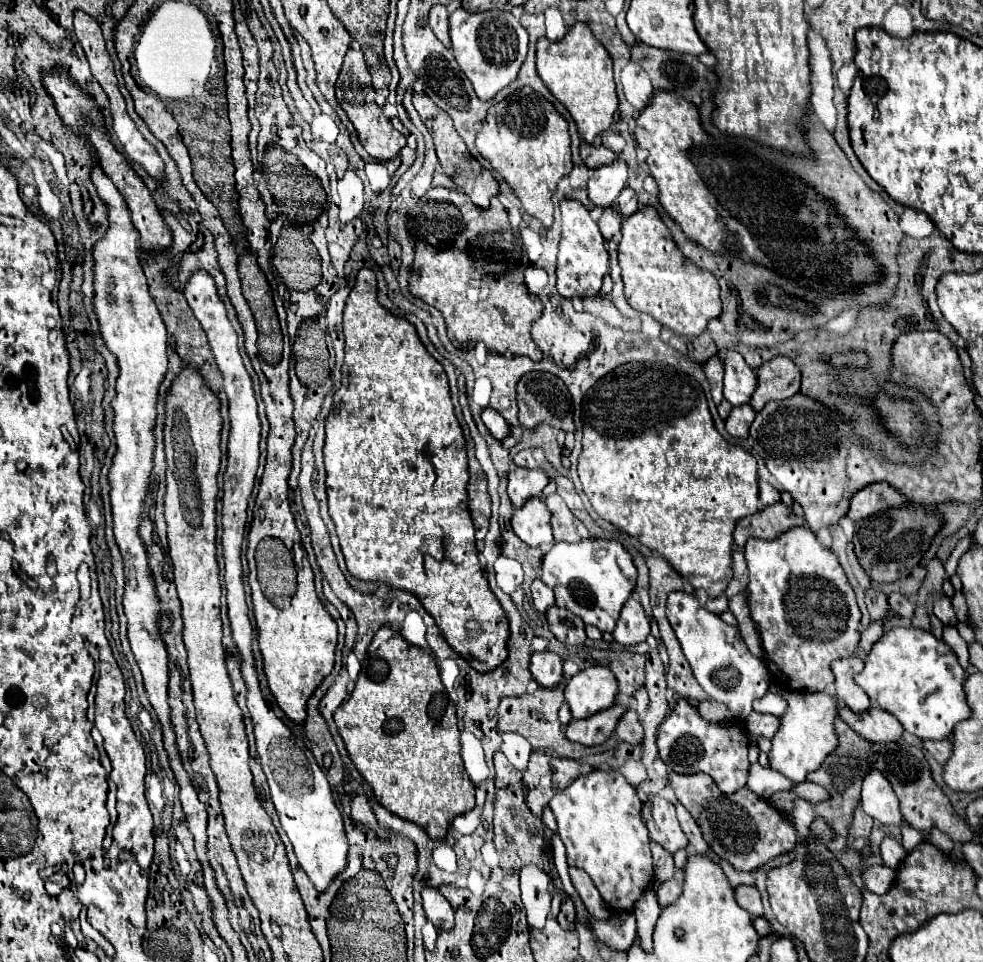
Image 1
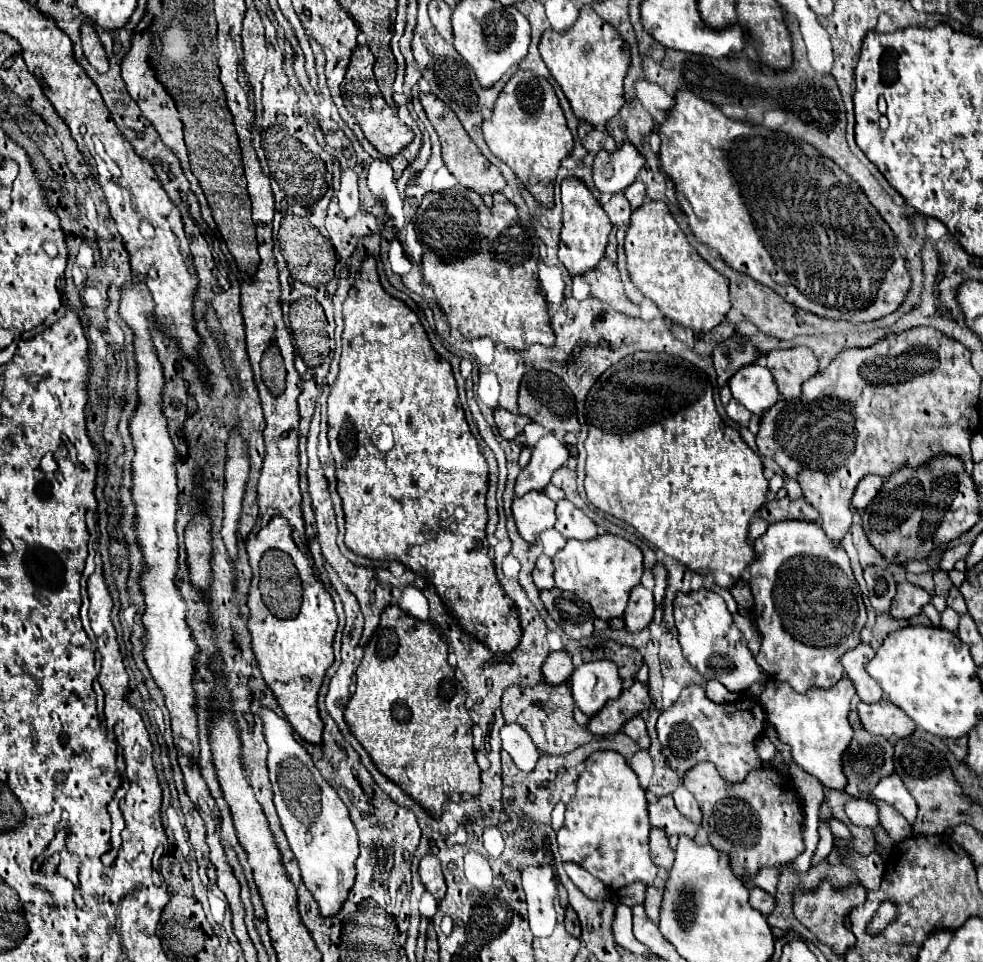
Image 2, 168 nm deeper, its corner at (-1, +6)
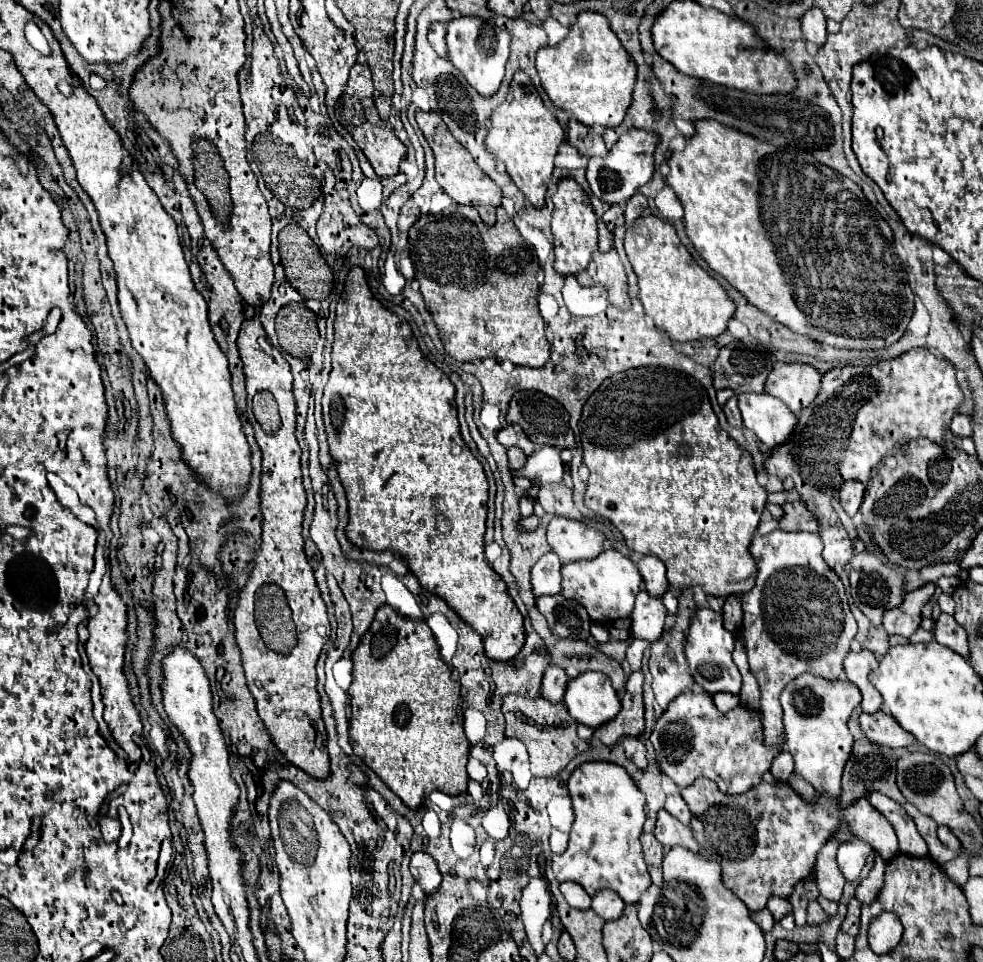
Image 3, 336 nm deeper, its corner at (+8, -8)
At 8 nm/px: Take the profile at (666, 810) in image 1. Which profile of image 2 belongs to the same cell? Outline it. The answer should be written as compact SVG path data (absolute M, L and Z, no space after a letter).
M664 795L660 797L656 803L648 805L650 811L650 823L654 827L662 827L666 831L666 835L686 835L686 837L694 837L696 831L700 829L700 825L688 821L674 805L672 795Z

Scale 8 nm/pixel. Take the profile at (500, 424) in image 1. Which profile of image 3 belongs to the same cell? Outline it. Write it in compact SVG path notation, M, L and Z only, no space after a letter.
M513 423L513 425L505 427L505 429L499 429L497 431L497 441L507 449L509 447L519 447L525 455L531 455L533 449L535 449L535 445L527 439L527 435L523 433L523 429L517 423Z

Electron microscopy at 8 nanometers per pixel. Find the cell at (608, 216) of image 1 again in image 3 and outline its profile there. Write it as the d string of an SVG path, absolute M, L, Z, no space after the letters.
M611 205L603 215L601 215L603 223L609 227L609 231L615 231L615 229L621 229L625 225L625 219L623 219L623 209L619 205Z

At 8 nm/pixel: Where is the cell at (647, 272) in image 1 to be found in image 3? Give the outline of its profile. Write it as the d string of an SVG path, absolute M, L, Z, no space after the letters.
M641 215L627 227L625 251L639 279L639 301L669 339L679 343L699 341L701 337L715 339L727 329L727 321L735 313L733 301L723 287L695 263L671 223L655 215Z

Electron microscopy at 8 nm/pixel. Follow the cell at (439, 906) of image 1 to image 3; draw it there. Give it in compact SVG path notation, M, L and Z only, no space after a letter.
M413 853L411 857L411 875L415 877L415 881L423 887L425 895L433 895L439 885L441 885L441 873L437 869L437 863L427 855L427 853Z

